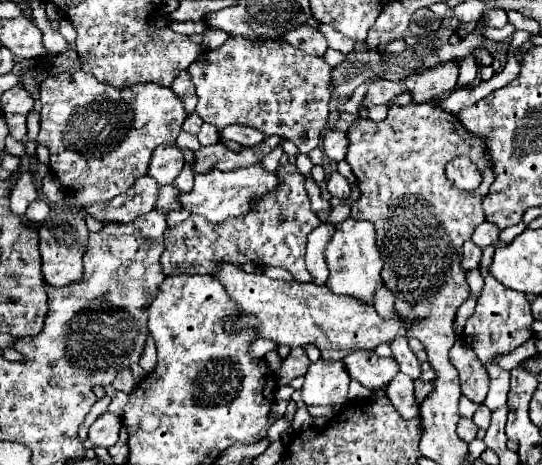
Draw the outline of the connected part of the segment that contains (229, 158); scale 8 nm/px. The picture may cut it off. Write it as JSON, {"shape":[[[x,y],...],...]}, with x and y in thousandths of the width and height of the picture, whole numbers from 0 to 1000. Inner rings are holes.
{"shape":[[[496,292],[487,305],[470,312],[470,323],[446,323],[428,327],[413,310],[391,310],[376,314],[365,327],[358,327],[354,340],[354,366],[365,370],[387,370],[395,361],[402,366],[424,366],[424,361],[459,359],[480,348],[513,310],[522,310],[531,335],[546,335],[552,329],[548,314],[535,301],[522,301],[515,292]],[[530,314],[530,316],[528,316]]]}

